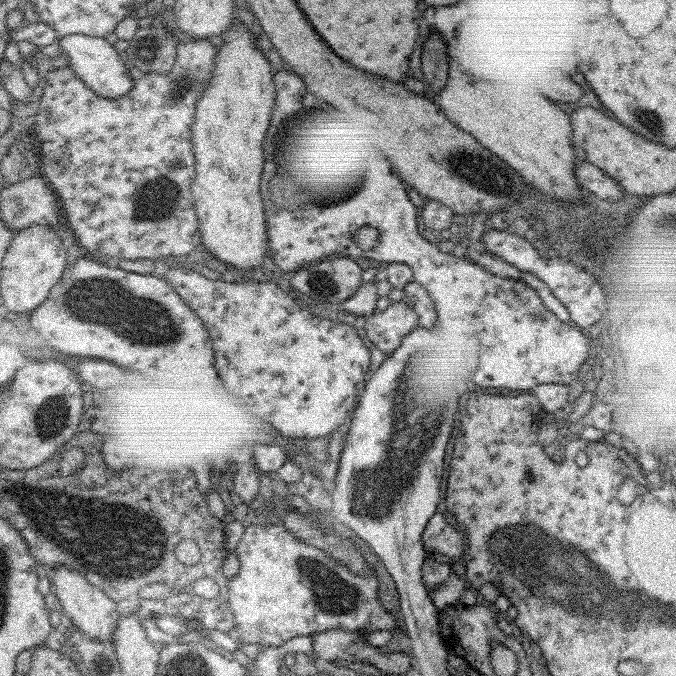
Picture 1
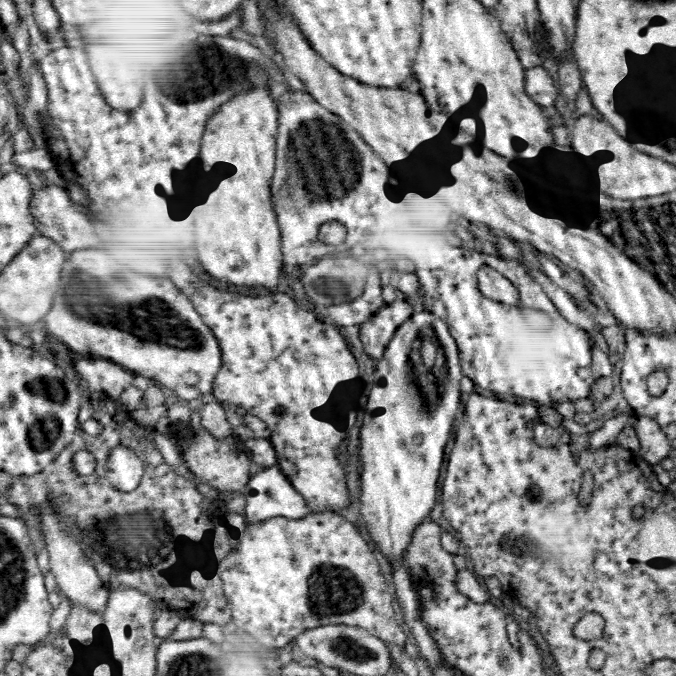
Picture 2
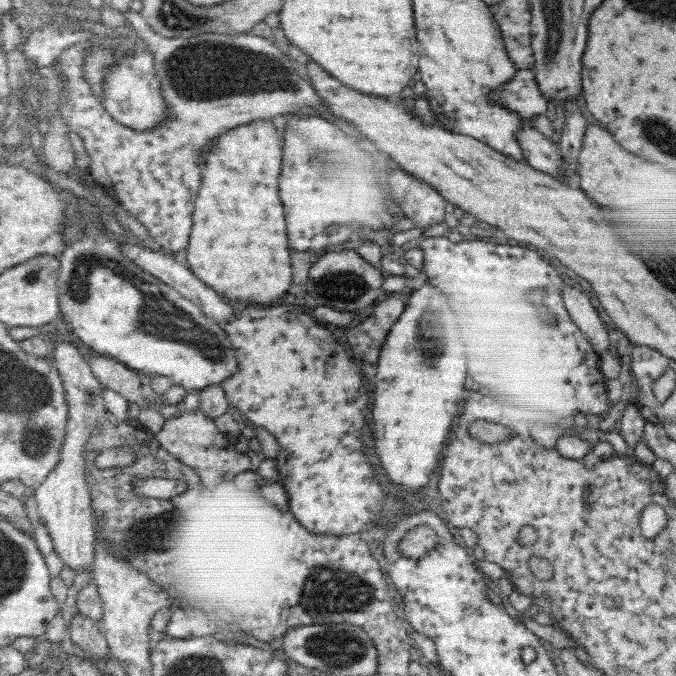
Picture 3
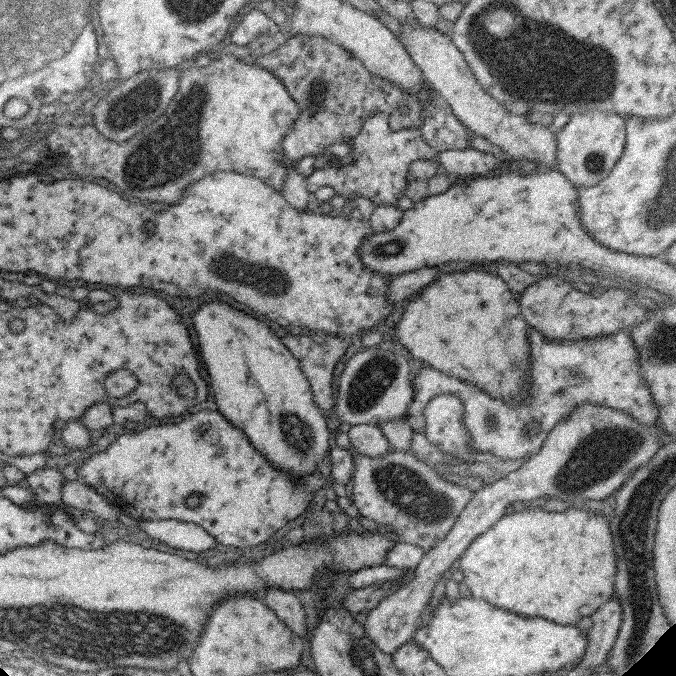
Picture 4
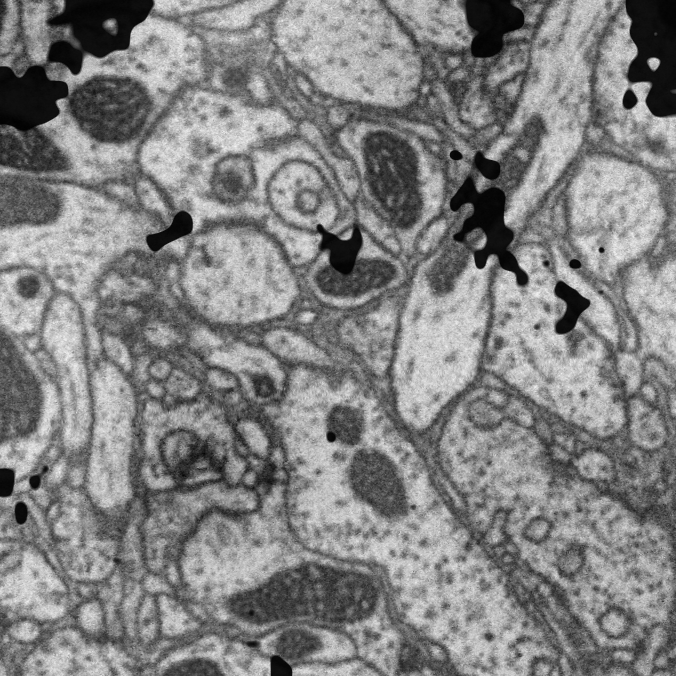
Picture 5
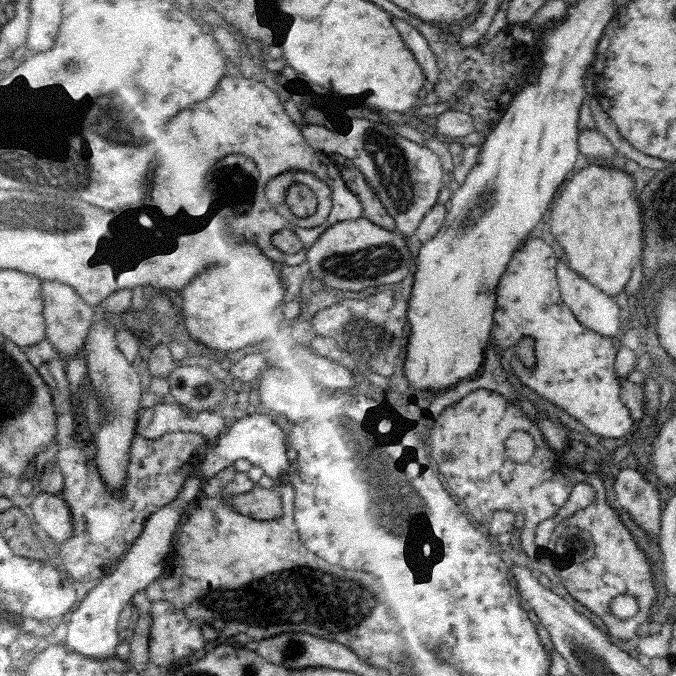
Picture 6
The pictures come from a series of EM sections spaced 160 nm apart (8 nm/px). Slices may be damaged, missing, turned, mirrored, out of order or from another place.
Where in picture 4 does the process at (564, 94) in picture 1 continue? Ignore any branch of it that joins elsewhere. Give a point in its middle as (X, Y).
(589, 456)

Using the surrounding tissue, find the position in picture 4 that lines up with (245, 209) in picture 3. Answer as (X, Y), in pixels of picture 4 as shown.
(495, 365)

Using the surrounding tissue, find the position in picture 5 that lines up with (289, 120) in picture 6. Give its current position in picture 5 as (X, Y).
(292, 127)

